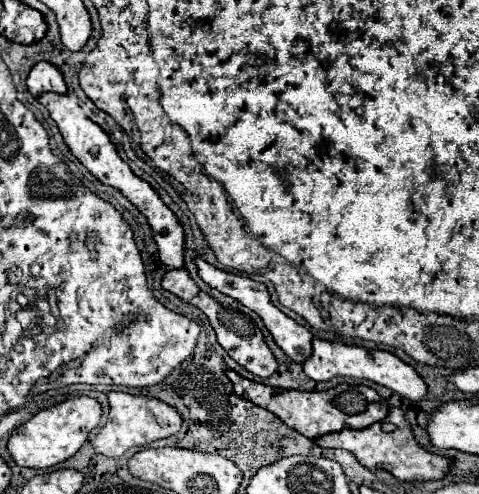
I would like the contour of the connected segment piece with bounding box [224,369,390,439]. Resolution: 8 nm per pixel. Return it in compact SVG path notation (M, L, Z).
M224 369L226 377L232 381L234 393L260 405L262 409L280 417L288 427L298 431L308 439L316 439L326 433L334 433L340 429L364 429L376 421L382 421L390 409L388 401L382 399L374 389L364 385L336 385L326 391L298 391L298 389L274 389L262 383L248 381L240 377L232 369Z

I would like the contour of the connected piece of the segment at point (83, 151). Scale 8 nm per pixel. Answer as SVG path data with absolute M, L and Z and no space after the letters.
M44 93L38 97L38 101L48 109L50 117L56 121L64 143L68 145L68 149L72 151L72 155L100 181L106 183L110 187L116 187L146 219L148 225L152 227L152 237L156 241L158 247L158 257L164 265L172 267L172 269L182 269L184 267L184 231L176 219L176 215L160 201L158 193L140 177L136 177L130 167L120 159L120 155L116 153L116 147L110 143L108 135L96 125L92 123L88 117L84 117L82 109L70 101L70 97L66 95L56 95L56 93Z

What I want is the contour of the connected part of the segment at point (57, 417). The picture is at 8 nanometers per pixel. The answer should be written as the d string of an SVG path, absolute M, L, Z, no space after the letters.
M70 397L56 407L44 409L34 415L30 421L12 431L8 441L8 451L16 465L32 467L32 469L48 469L54 467L68 457L72 457L88 439L90 431L100 423L100 403L92 397Z

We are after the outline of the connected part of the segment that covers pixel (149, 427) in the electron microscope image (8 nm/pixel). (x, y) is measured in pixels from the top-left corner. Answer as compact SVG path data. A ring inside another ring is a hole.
M108 393L108 403L110 403L108 423L92 439L92 445L96 447L96 451L106 457L118 459L132 447L144 447L152 441L170 437L180 431L180 425L182 425L180 413L174 407L170 407L158 399L130 395L130 393Z

